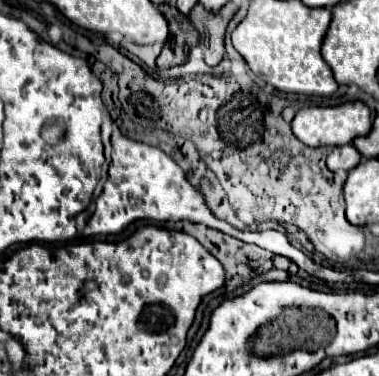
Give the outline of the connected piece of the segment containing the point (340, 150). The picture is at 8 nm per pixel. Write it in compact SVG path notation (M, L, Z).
M349 143L349 145L341 145L341 147L333 147L327 155L327 167L331 171L349 171L353 167L357 167L361 161L361 155L357 153L357 149Z

